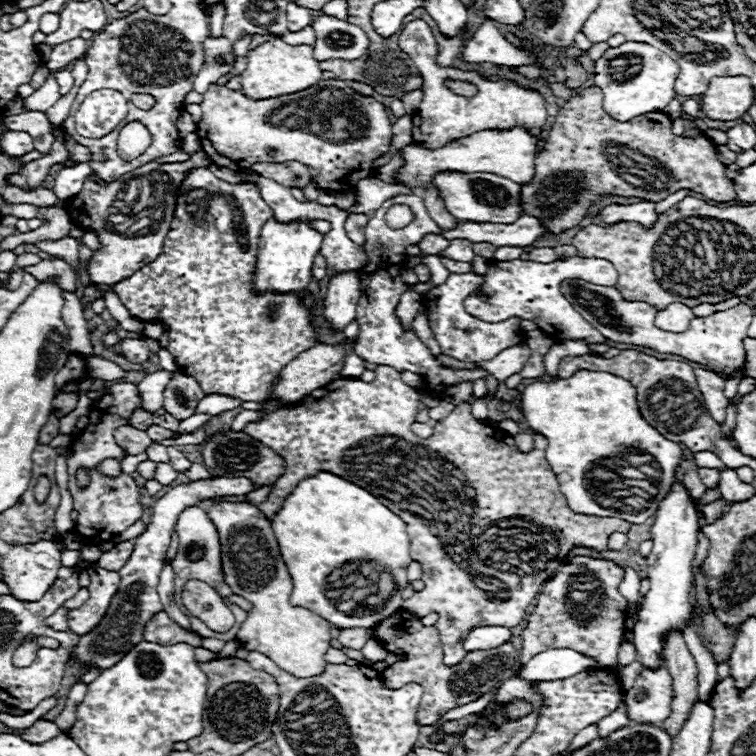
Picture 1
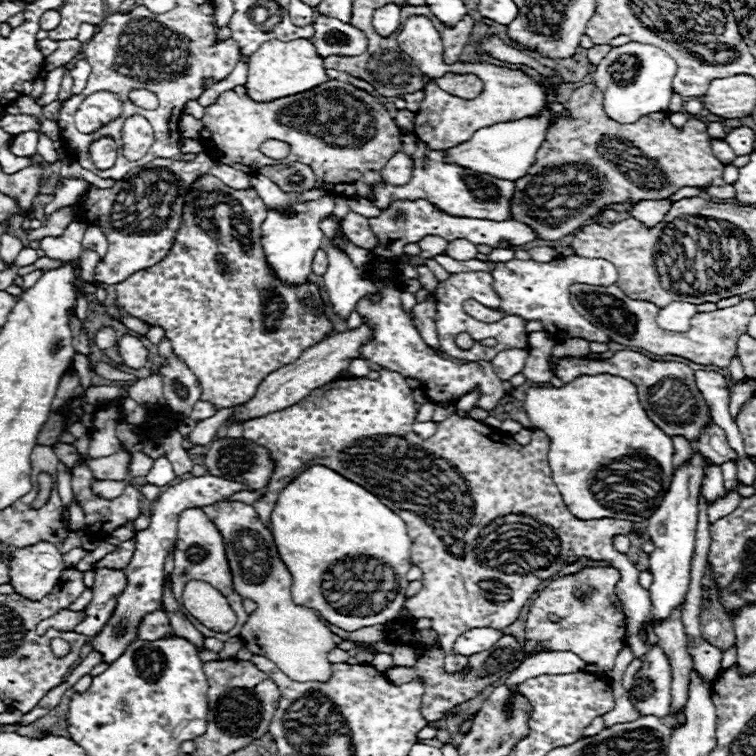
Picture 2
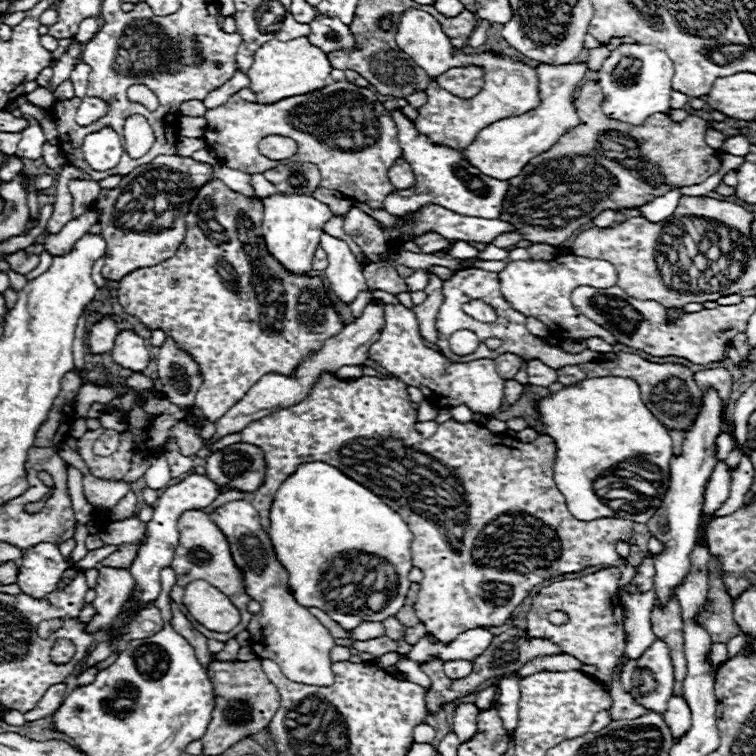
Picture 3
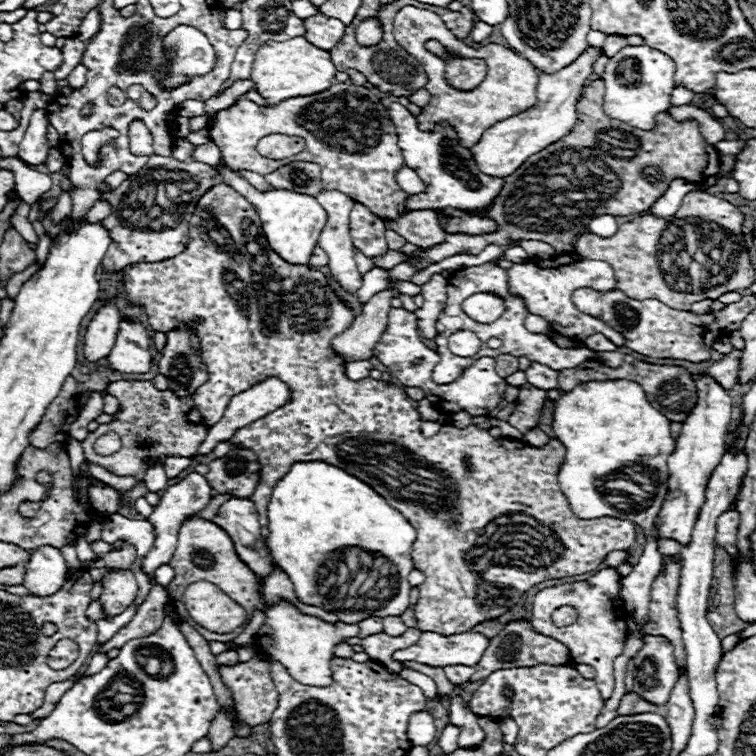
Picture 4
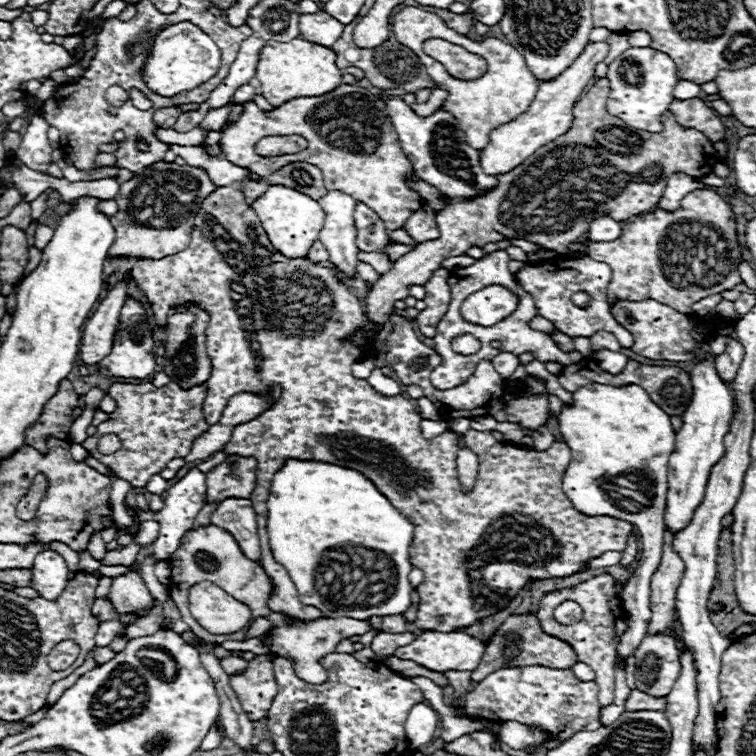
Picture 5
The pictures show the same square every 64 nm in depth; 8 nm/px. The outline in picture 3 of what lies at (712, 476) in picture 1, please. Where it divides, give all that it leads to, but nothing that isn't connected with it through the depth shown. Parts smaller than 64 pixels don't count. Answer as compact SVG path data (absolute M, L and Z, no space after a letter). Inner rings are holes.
M718 462L704 488L704 512L710 520L710 514L722 506L730 492L730 472L724 462Z

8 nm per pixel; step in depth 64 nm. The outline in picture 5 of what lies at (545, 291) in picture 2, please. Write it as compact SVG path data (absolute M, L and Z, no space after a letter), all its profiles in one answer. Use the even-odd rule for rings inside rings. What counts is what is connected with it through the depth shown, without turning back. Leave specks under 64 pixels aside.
M560 256L556 260L544 262L544 264L526 264L524 268L520 268L514 274L518 286L522 290L526 290L534 300L536 300L536 310L540 316L544 316L546 320L550 320L554 324L558 332L576 338L576 336L592 336L598 330L606 330L610 334L616 336L616 340L620 342L622 348L630 348L632 346L632 334L628 334L628 330L624 330L612 316L610 316L610 308L606 302L606 290L608 284L612 280L612 270L608 264L604 262L596 262L588 256L582 258L570 258L570 256ZM578 290L584 290L590 294L592 302L588 308L578 308L574 306L574 302L570 300L570 296Z

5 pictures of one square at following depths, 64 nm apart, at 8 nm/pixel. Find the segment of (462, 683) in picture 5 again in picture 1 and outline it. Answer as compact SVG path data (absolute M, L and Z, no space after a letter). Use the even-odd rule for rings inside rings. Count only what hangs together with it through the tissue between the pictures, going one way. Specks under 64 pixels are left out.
M376 366L376 378L372 382L362 382L362 380L330 382L328 386L314 390L296 406L288 410L272 412L264 420L256 424L248 424L244 432L272 446L280 456L286 458L284 476L274 482L268 500L260 504L260 510L264 510L264 514L268 514L270 518L282 508L286 496L298 486L300 480L324 470L368 490L370 494L376 494L376 498L384 502L384 506L388 506L394 514L398 514L406 522L408 538L410 544L414 546L410 550L412 558L422 564L424 590L408 598L404 606L414 614L420 614L420 618L430 612L438 612L440 618L436 622L436 628L444 648L444 662L450 666L450 664L458 664L464 658L466 650L462 642L468 638L468 632L472 632L474 628L518 626L526 616L526 608L536 598L540 584L552 574L552 570L556 570L566 560L572 548L588 546L596 550L608 550L606 546L608 536L612 532L628 532L630 524L620 518L576 514L574 510L570 510L564 494L560 492L556 474L550 470L546 462L546 444L548 444L546 438L534 434L536 448L528 454L522 454L516 448L512 436L508 434L504 436L502 430L490 428L480 420L476 420L470 412L470 404L466 402L458 404L452 414L436 422L433 427L434 433L430 438L426 440L418 438L410 430L410 424L416 422L416 412L408 410L408 394L418 394L418 388L404 384L400 380L398 370L392 370L388 366ZM514 516L522 516L526 518L526 522L498 522ZM490 554L494 554L494 558L504 558L504 562L508 562L510 558L512 564L536 562L532 566L534 572L518 576L514 572L492 568L488 566L488 562L494 562ZM624 568L626 574L624 574L624 580L619 586L620 592L628 598L630 604L634 604L638 600L638 588L640 588L640 578L638 574L632 570L632 568Z

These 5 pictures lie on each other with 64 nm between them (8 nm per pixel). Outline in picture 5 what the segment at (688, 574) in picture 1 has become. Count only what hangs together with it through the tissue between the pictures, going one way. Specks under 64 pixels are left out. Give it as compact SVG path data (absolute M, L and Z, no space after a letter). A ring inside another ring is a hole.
M700 354L700 362L690 372L690 380L694 386L694 396L682 416L684 424L676 434L676 448L668 458L668 496L664 526L674 534L690 524L694 510L704 500L710 470L724 454L724 436L728 434L730 422L734 418L734 396L730 392L730 386L716 374L714 358L710 354Z

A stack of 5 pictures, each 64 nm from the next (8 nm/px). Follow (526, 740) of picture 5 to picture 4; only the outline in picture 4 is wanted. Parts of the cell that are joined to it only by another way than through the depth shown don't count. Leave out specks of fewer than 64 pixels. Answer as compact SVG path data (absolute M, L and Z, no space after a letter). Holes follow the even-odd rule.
M500 718L500 730L504 730L504 742L514 744L518 736L518 726L512 718Z

